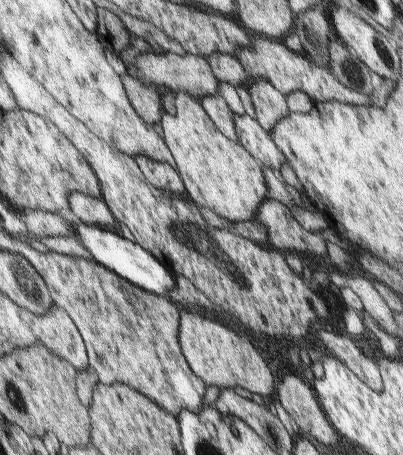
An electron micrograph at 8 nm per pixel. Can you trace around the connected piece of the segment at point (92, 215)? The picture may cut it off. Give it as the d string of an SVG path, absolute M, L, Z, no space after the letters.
M72 192L69 210L70 217L84 222L84 224L106 229L112 228L116 224L112 209L108 208L103 197L94 198L81 192Z

